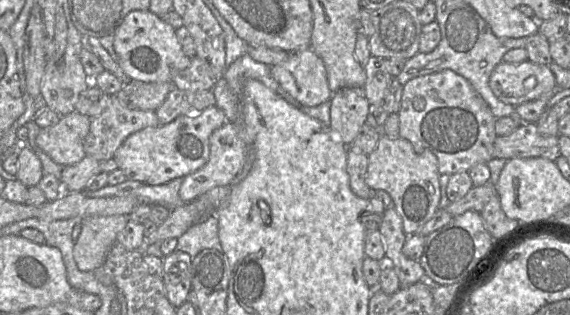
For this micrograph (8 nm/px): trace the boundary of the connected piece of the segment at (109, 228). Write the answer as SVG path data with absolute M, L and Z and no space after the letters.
M87 216L81 220L81 231L73 255L81 271L94 271L102 266L117 236L128 222L128 216Z

